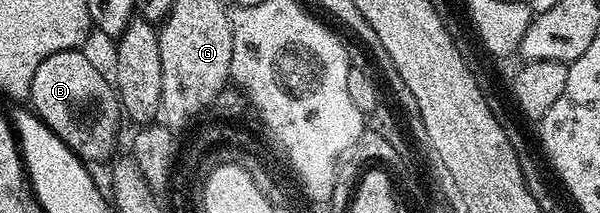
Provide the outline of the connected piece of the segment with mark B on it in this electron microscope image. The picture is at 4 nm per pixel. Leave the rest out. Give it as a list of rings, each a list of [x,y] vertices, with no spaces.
[[[77,48],[46,56],[46,60],[42,60],[42,64],[38,64],[34,72],[28,98],[35,114],[84,163],[107,163],[117,153],[116,137],[120,134],[120,118],[122,122],[120,95],[116,93],[116,87],[110,81],[109,75],[107,78],[84,52]]]

